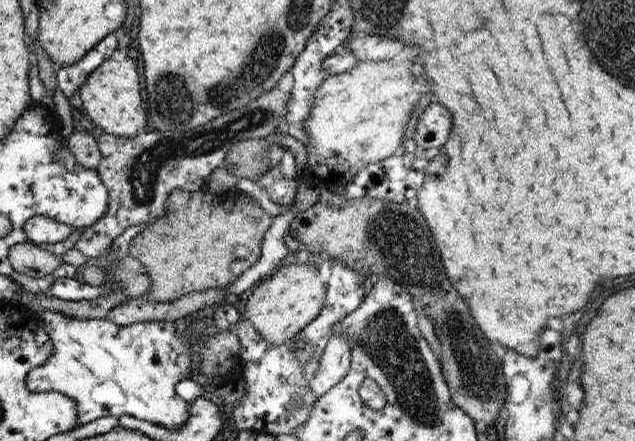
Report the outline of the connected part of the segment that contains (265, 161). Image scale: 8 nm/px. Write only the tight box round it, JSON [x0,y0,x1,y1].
[223,139,272,180]

